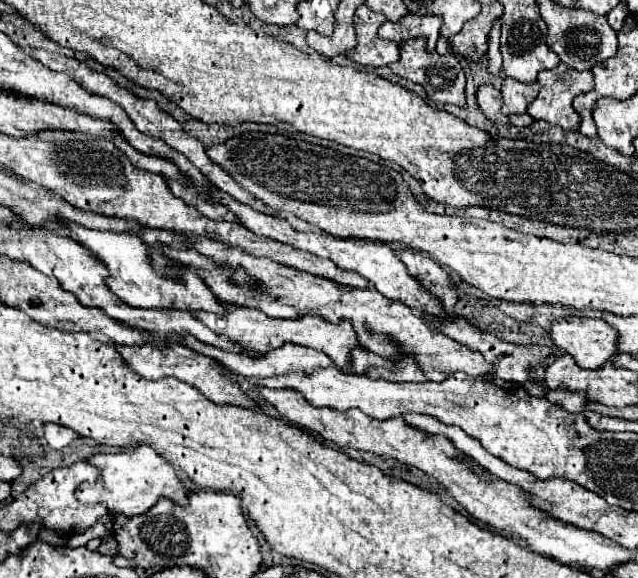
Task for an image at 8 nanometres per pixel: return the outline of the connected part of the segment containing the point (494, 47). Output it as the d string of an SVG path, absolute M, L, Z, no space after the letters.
M497 21L489 33L489 71L497 75L501 71L501 53L499 53L499 33L501 33L501 21Z

